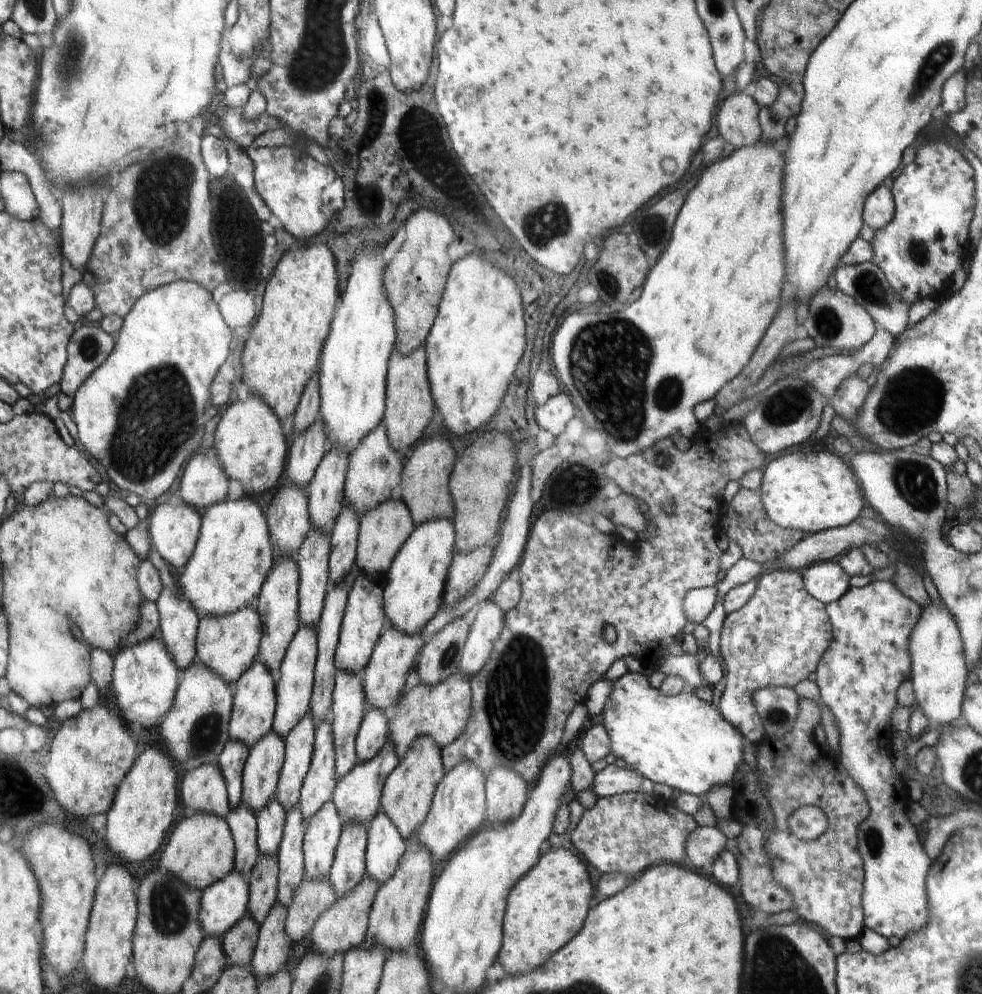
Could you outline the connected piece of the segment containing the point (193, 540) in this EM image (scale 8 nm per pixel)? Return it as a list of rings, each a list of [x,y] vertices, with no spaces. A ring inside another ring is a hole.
[[[160,504],[149,514],[149,538],[166,563],[182,568],[191,560],[198,544],[200,514],[188,504]]]

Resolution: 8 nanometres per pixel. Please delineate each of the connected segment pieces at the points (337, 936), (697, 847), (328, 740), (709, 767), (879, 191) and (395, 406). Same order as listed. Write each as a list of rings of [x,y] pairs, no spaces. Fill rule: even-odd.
[[[366,876],[364,880],[345,897],[337,898],[330,909],[323,912],[323,916],[315,922],[311,930],[312,948],[321,955],[333,957],[338,953],[346,953],[349,950],[362,947],[370,928],[371,906],[375,902],[376,893],[379,892],[379,883],[375,879]]]
[[[696,827],[685,840],[686,858],[694,868],[712,864],[727,841],[718,827]]]
[[[332,716],[315,730],[313,755],[301,788],[299,809],[305,828],[312,815],[331,800],[337,783],[331,718]]]
[[[628,671],[613,682],[612,692],[606,701],[602,726],[611,740],[610,750],[615,758],[624,762],[645,779],[676,788],[680,792],[700,796],[716,784],[732,784],[736,771],[744,764],[743,736],[719,713],[712,703],[704,702],[694,692],[682,691],[665,695],[653,688],[648,677]]]
[[[884,184],[874,189],[866,198],[863,210],[863,224],[875,231],[883,229],[894,216],[895,202],[891,189]]]
[[[426,346],[418,347],[412,354],[396,351],[392,355],[392,370],[387,370],[388,418],[382,424],[387,426],[391,445],[400,452],[406,452],[414,442],[422,440],[434,416],[434,398],[428,378]]]

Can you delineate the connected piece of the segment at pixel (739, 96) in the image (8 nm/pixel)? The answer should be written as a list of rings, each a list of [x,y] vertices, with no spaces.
[[[738,91],[727,97],[716,116],[720,136],[735,150],[758,142],[763,136],[759,123],[760,109],[748,91]]]

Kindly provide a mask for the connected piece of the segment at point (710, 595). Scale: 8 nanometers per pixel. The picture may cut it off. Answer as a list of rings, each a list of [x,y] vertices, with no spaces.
[[[719,574],[719,580],[711,587],[696,587],[690,589],[683,598],[683,613],[687,622],[699,625],[712,612],[718,600],[717,584],[723,579],[724,574]]]

